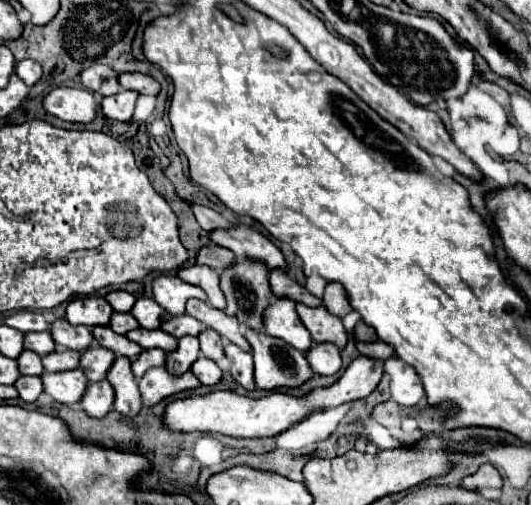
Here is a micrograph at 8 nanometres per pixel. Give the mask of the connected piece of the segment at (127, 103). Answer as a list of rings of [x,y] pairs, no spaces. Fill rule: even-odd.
[[[118,91],[116,95],[110,95],[110,97],[102,99],[102,111],[108,119],[130,121],[136,97],[138,97],[136,91]]]

